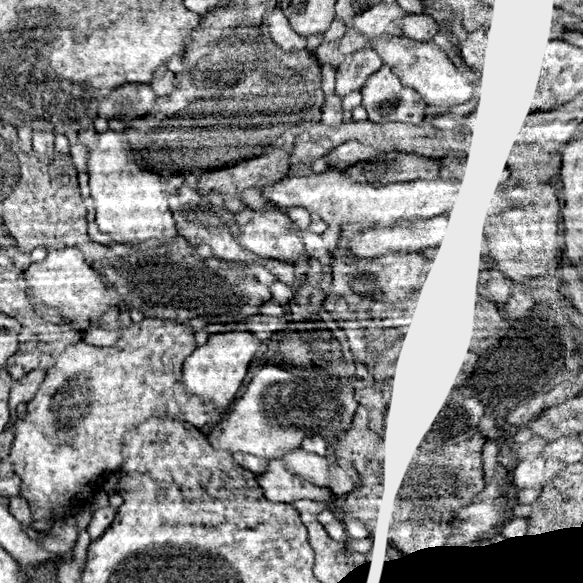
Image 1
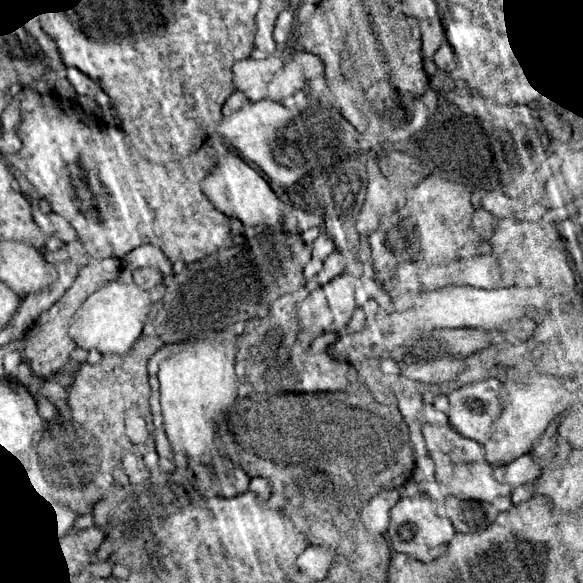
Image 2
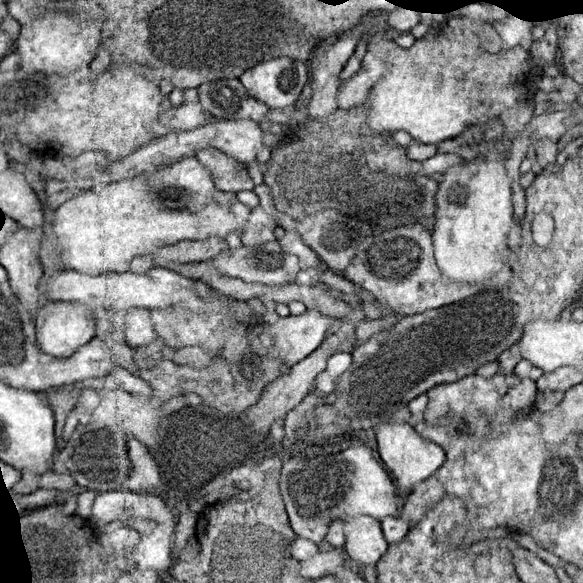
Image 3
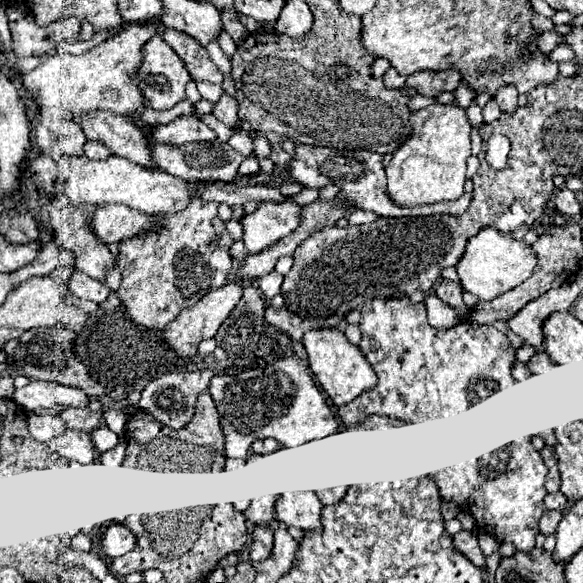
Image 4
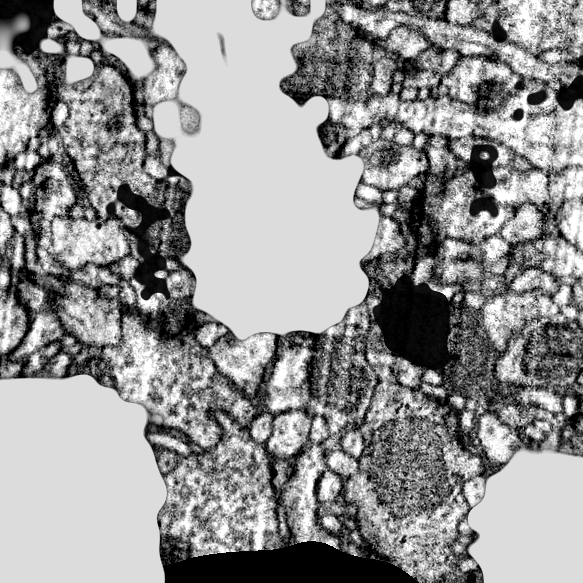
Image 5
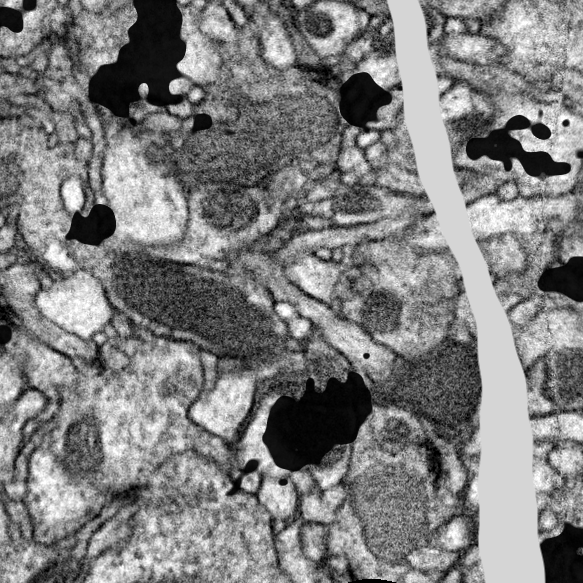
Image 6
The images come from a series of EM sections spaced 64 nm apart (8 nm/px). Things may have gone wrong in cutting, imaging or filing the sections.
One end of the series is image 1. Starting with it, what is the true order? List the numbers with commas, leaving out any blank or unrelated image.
1, 2, 4, 6, 3, 5

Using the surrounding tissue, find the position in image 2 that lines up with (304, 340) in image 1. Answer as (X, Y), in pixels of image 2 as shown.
(329, 199)

